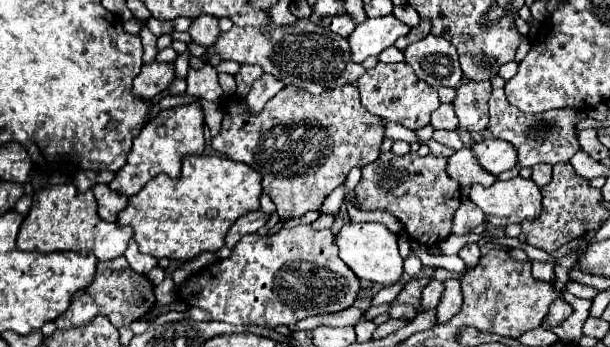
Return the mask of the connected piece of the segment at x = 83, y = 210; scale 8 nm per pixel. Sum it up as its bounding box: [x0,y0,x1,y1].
[16,185,132,261]

